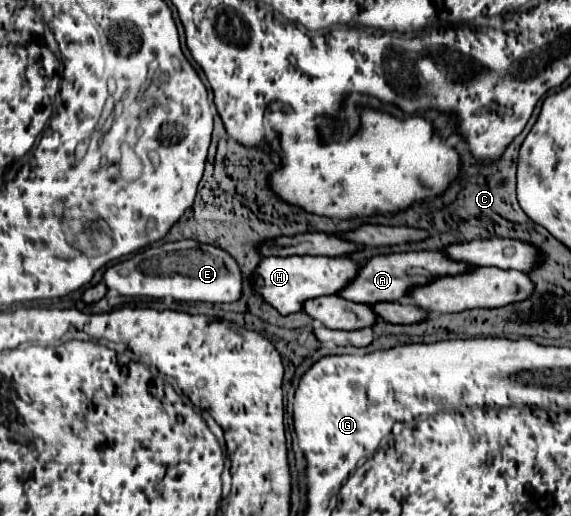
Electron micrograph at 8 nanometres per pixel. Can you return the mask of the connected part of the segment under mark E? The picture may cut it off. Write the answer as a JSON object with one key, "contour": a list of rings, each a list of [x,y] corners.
{"contour":[[[192,239],[148,247],[108,267],[102,275],[108,291],[118,291],[124,297],[172,297],[176,301],[208,301],[232,303],[240,297],[242,275],[236,261],[222,249],[202,245]]]}

